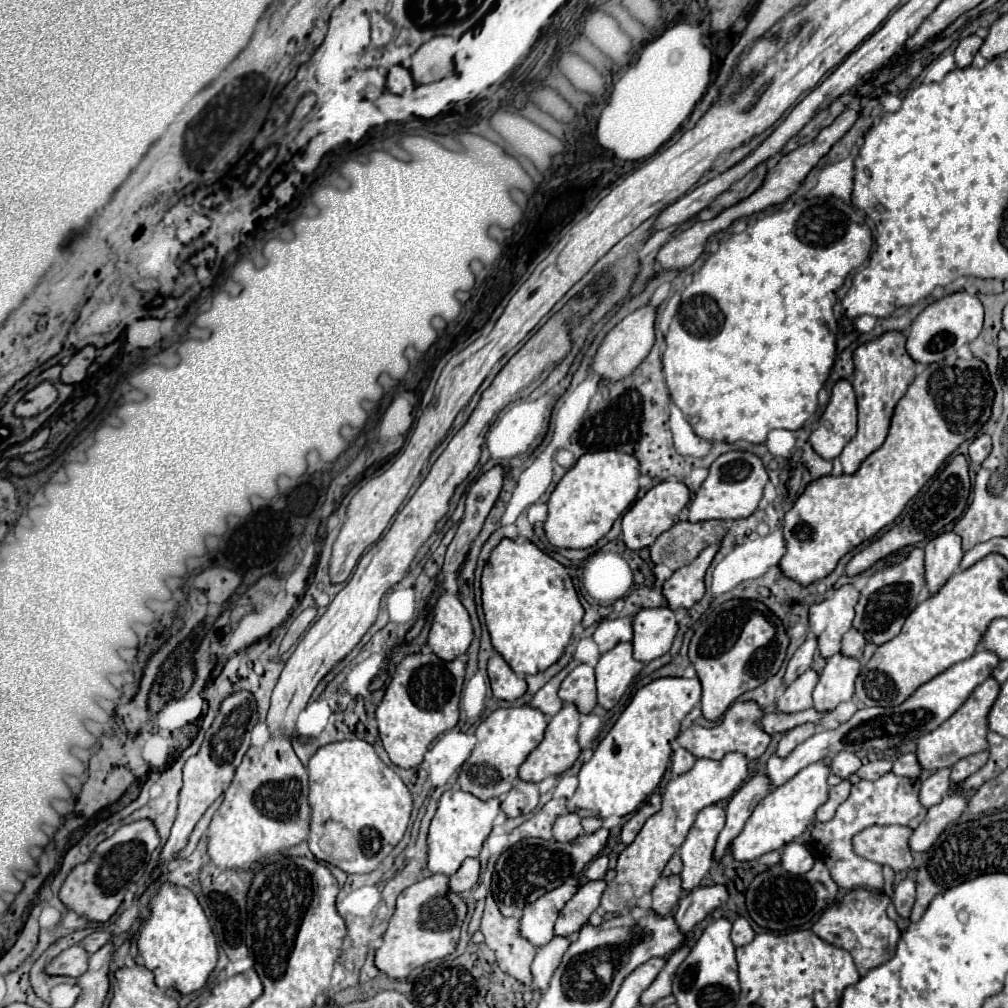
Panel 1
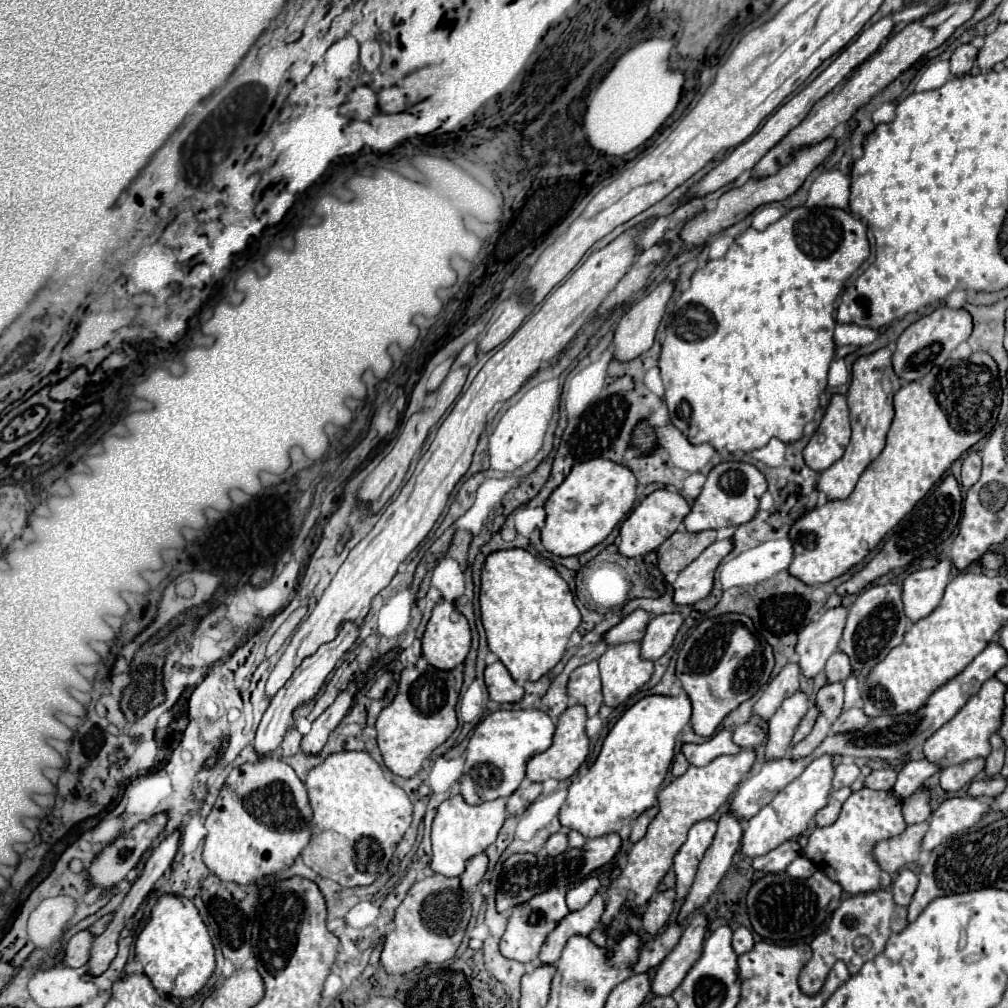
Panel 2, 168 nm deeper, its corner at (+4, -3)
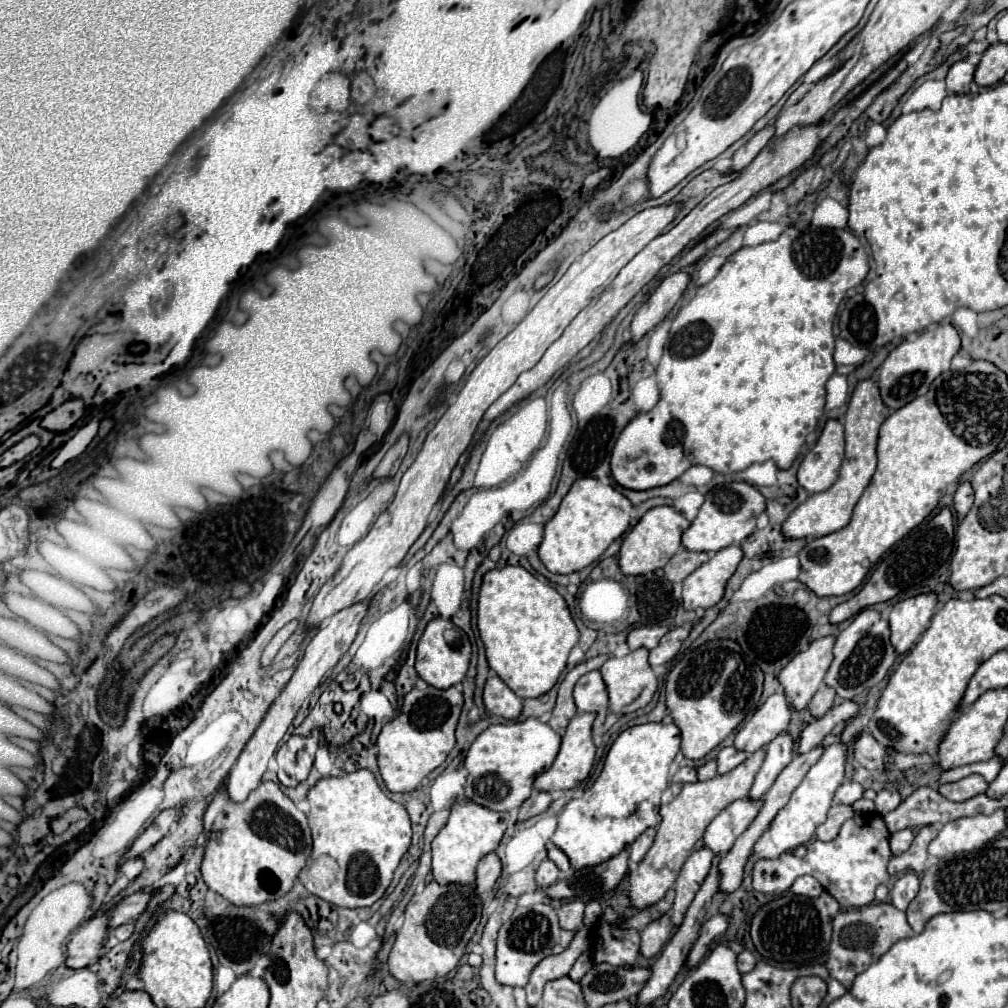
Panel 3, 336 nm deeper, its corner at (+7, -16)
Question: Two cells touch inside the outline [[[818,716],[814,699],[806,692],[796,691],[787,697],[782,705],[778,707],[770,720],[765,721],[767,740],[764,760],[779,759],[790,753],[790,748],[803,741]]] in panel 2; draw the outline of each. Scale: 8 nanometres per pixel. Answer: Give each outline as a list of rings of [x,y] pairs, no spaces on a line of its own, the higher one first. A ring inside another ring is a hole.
[[[799,689],[782,702],[770,720],[765,721],[767,740],[763,745],[763,749],[766,747],[764,760],[779,759],[790,753],[795,729],[813,705],[814,699]]]
[[[815,705],[810,706],[810,709],[806,712],[806,715],[800,720],[800,724],[795,729],[794,736],[791,739],[791,747],[794,747],[800,741],[803,741],[808,734],[810,734],[811,729],[813,729],[814,722],[818,716],[818,710]]]

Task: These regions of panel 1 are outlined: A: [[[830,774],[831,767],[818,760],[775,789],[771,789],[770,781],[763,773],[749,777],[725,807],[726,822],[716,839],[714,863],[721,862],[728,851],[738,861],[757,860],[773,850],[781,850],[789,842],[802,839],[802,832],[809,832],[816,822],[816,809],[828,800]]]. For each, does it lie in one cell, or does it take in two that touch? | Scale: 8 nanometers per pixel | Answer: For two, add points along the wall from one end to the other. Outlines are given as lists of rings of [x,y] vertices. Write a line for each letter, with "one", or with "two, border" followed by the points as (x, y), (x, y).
A: two, border (771, 789), (753, 808), (743, 828), (731, 842), (731, 850)

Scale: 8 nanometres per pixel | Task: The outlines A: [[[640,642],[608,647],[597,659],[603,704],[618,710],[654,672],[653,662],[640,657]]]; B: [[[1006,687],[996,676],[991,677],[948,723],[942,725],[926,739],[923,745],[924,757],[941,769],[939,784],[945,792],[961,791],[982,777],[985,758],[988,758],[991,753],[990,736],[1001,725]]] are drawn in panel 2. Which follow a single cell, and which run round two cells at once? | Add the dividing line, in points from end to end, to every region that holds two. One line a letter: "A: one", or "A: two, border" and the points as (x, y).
A: one
B: two, border (984, 758), (979, 756), (945, 766), (941, 769)

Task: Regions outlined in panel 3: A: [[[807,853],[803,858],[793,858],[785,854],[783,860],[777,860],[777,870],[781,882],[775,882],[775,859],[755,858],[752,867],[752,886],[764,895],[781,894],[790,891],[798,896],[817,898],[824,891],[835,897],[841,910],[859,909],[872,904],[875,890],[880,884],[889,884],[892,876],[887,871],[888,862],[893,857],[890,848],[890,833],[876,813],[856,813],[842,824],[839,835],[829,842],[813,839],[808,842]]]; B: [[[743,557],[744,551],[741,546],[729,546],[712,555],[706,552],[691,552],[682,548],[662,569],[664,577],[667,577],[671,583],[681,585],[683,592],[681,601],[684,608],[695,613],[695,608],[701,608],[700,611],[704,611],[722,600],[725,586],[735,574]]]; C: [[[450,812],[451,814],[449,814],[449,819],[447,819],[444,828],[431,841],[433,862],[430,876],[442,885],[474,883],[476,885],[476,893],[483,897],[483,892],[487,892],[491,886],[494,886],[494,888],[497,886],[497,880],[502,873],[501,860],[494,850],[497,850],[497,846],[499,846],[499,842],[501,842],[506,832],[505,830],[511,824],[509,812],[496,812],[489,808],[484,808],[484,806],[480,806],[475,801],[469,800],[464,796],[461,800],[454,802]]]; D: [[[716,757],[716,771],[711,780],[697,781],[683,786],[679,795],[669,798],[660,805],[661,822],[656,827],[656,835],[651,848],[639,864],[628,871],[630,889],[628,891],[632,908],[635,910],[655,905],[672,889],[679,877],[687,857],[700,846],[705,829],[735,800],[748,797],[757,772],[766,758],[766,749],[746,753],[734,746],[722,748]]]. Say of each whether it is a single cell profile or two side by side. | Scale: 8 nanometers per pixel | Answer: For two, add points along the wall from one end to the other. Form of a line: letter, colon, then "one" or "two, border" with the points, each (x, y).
A: two, border (790, 890), (793, 881), (804, 874), (812, 875), (824, 890)
B: two, border (710, 555), (695, 569), (679, 584)
C: two, border (493, 851), (487, 853), (477, 863), (474, 882)
D: two, border (749, 754), (734, 768), (726, 773), (717, 775)

